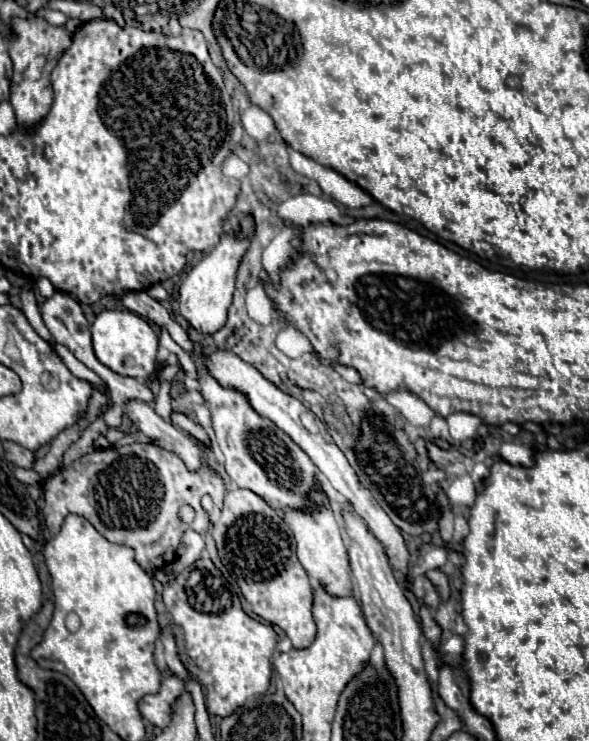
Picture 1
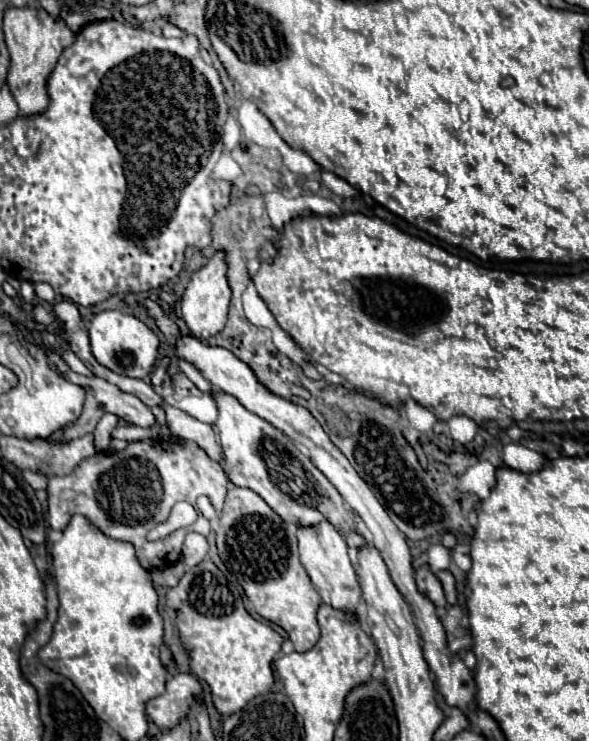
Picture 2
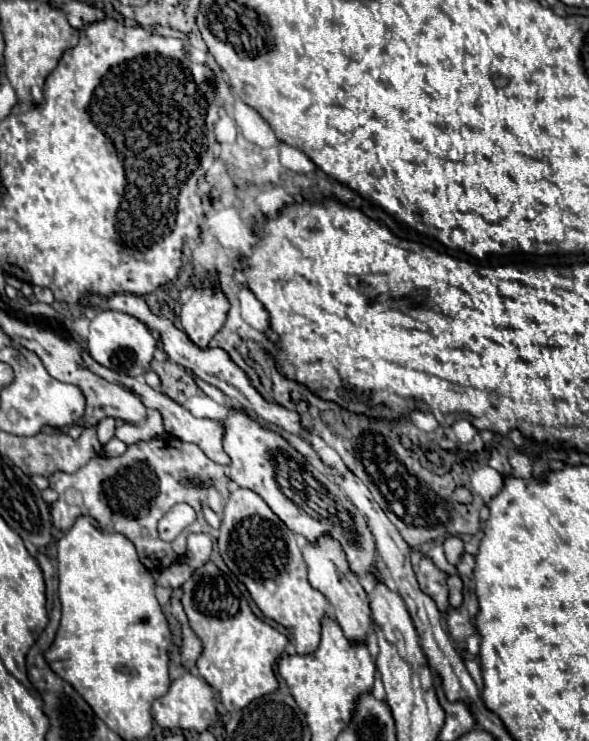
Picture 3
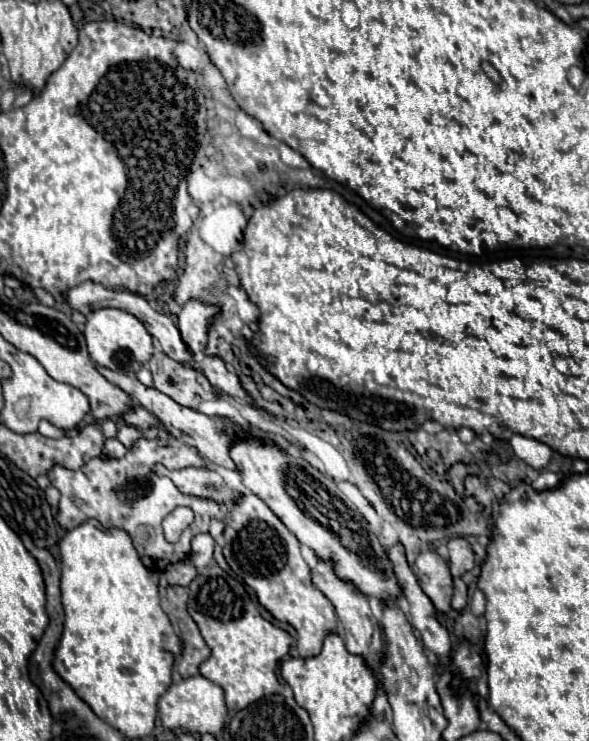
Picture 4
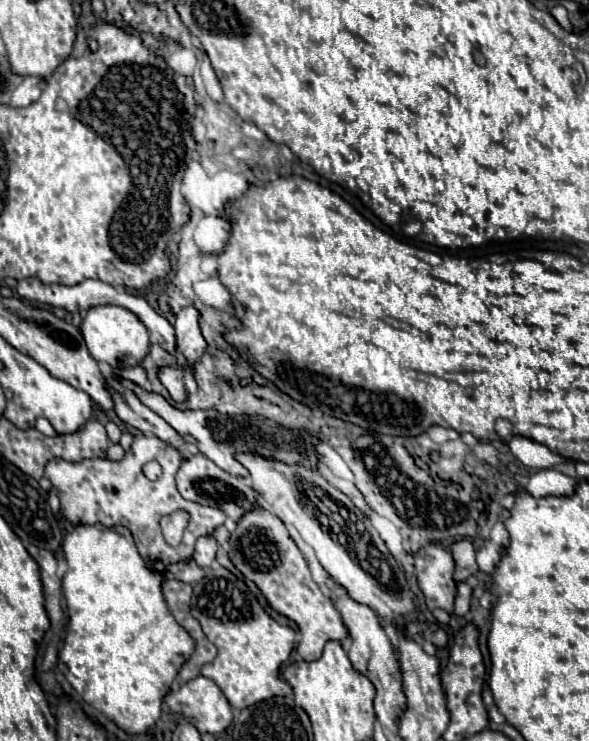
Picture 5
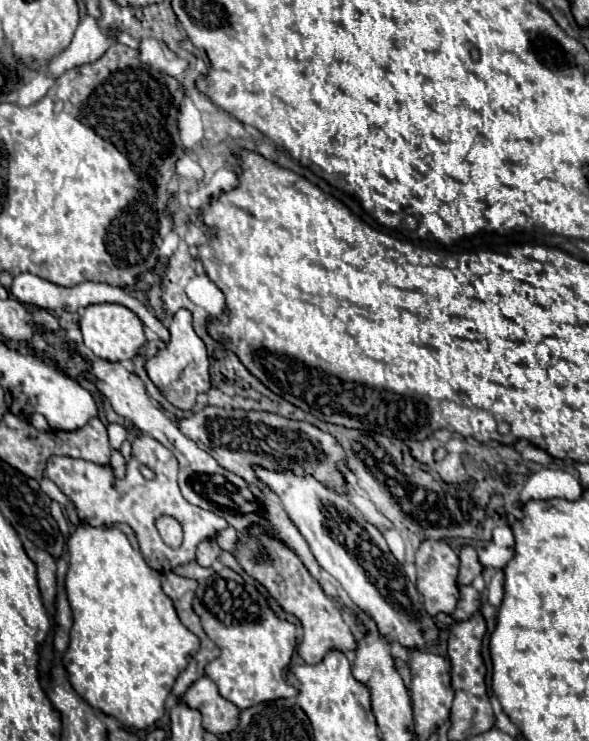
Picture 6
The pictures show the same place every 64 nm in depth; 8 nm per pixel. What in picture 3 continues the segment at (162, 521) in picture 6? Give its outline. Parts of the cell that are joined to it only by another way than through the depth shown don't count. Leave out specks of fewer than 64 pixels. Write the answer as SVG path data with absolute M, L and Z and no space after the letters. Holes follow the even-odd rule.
M176 504L158 524L160 538L166 542L172 542L178 538L178 534L188 528L196 520L196 512L188 504Z

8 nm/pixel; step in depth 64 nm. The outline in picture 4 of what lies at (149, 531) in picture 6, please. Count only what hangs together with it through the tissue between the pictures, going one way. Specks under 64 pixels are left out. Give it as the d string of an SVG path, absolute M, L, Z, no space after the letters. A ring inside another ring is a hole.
M160 436L160 438L140 438L134 442L134 446L126 452L124 458L112 460L112 458L92 458L82 468L70 470L66 466L54 464L48 470L48 478L52 486L60 490L60 504L58 504L58 522L72 530L78 524L84 524L86 520L94 518L104 528L122 528L130 534L134 548L138 550L144 566L152 572L160 572L174 562L180 562L188 558L190 554L190 542L196 534L210 530L210 520L226 520L228 508L224 504L212 504L210 500L200 500L196 496L184 496L178 492L174 482L170 478L160 478L152 472L152 464L160 462L168 470L178 470L184 466L196 466L202 458L194 448L188 448L180 444L172 436ZM176 506L188 506L194 512L194 522L190 528L184 530L182 540L176 544L170 544L162 538L160 522L166 514L170 514Z

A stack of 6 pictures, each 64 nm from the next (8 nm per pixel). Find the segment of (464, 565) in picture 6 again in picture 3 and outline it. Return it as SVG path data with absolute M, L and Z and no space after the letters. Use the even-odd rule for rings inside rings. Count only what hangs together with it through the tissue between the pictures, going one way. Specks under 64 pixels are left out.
M450 536L450 538L446 538L446 542L444 542L444 550L446 550L446 558L448 558L448 562L450 562L452 566L458 566L460 558L466 554L466 550L464 550L464 542L462 542L458 536Z

